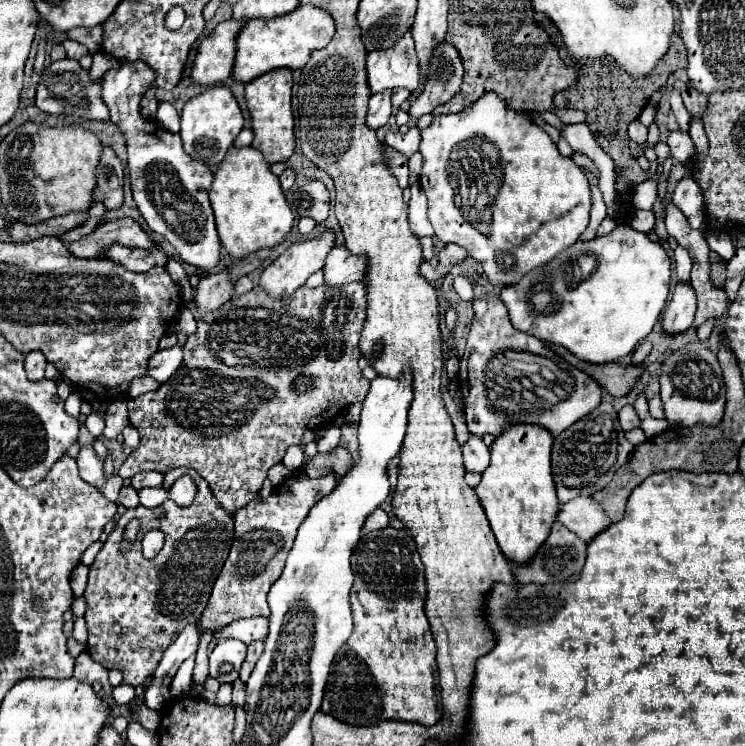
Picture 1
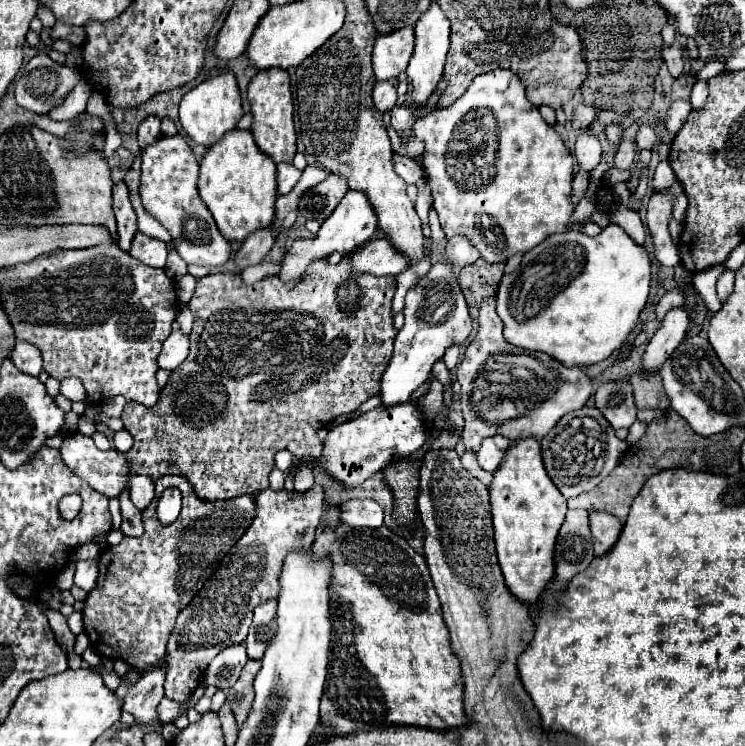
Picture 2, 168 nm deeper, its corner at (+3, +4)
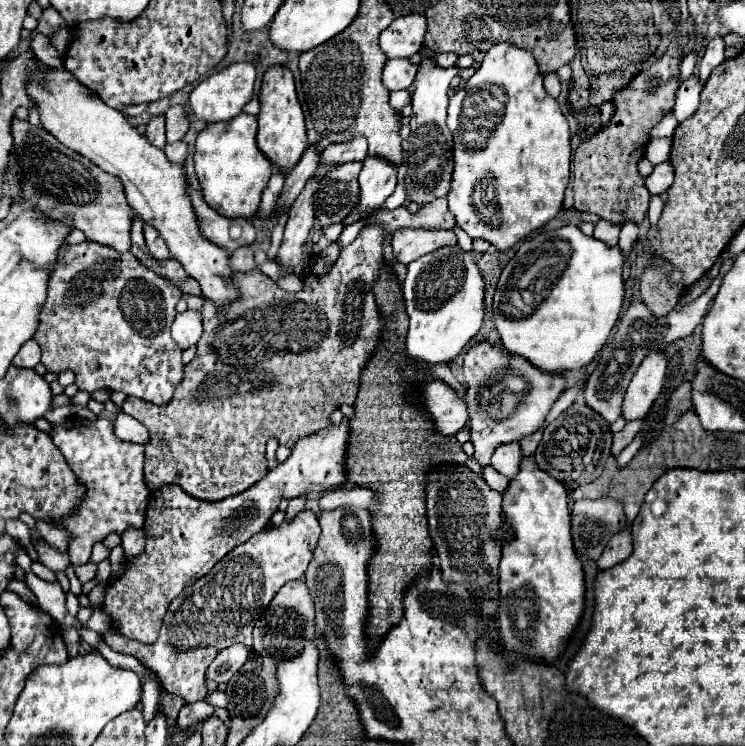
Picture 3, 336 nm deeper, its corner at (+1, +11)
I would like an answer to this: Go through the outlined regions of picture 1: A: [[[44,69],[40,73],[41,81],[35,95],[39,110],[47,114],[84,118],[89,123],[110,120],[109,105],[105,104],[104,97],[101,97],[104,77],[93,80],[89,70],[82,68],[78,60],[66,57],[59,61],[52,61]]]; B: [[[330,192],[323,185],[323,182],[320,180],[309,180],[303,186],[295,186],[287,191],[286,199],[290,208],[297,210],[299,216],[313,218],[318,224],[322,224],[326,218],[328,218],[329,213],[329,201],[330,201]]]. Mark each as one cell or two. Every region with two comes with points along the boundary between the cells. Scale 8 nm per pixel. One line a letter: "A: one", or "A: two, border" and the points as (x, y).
A: one
B: one

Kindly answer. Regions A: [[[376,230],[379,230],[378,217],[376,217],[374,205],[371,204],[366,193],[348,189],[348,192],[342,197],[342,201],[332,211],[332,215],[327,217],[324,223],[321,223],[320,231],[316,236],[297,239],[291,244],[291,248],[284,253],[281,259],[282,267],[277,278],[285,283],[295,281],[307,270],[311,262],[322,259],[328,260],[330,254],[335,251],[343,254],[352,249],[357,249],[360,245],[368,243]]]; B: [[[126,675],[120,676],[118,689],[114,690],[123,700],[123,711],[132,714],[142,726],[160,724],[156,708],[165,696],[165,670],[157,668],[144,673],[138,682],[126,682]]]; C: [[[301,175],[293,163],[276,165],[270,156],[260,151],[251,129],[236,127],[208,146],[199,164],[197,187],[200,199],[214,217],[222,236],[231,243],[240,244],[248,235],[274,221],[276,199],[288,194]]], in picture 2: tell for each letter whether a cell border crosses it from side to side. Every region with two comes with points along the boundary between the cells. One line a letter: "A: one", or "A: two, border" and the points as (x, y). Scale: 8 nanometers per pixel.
A: one
B: one
C: two, border (277, 165), (275, 189), (278, 195)

